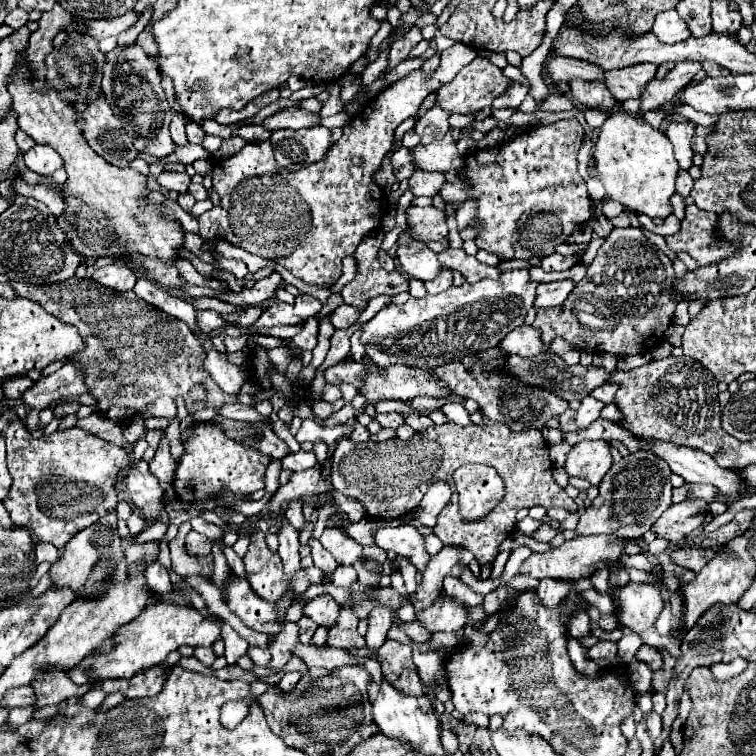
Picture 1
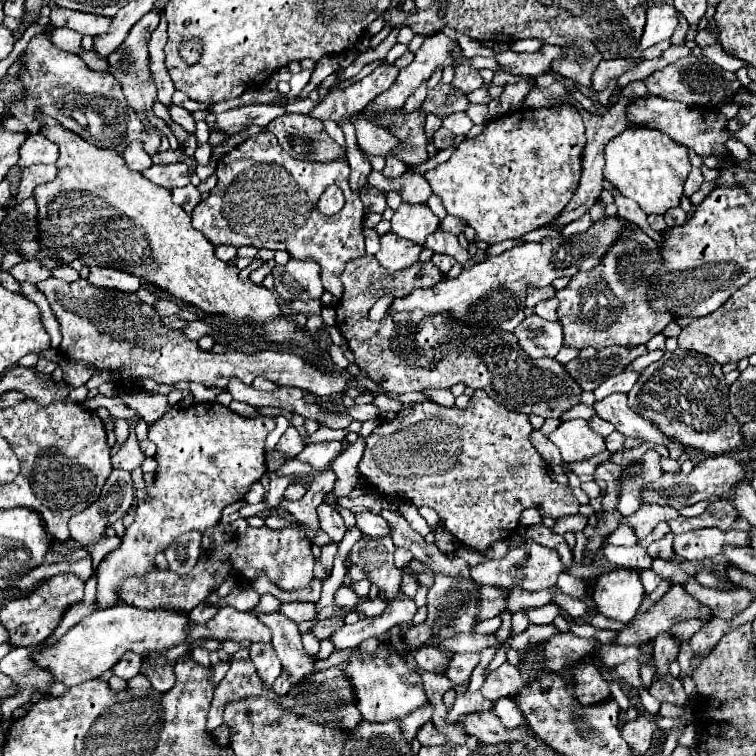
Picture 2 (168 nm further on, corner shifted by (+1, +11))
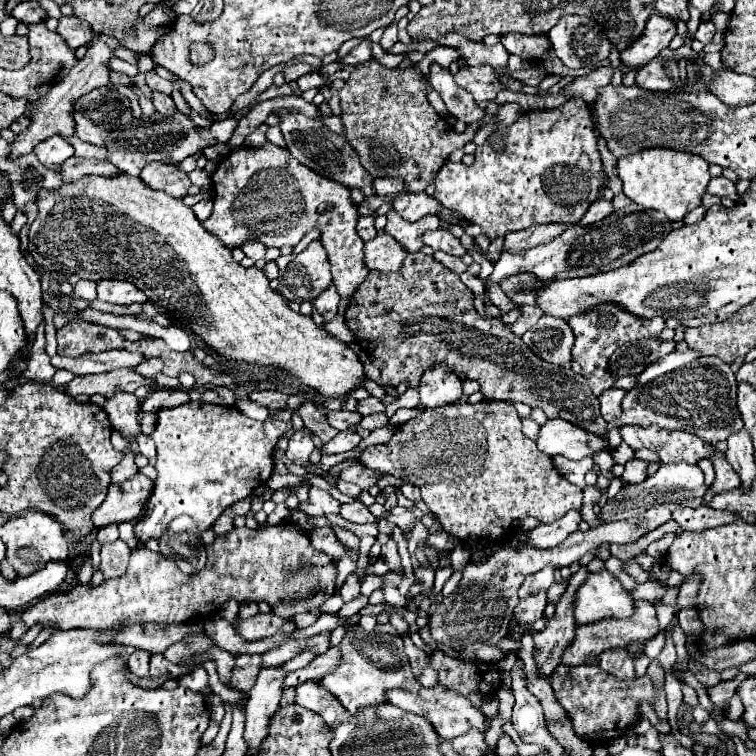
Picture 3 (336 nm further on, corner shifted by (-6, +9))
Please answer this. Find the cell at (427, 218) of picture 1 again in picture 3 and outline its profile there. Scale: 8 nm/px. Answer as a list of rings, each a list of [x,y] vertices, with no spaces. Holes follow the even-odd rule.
[[[393,210],[387,212],[387,226],[385,232],[391,234],[399,244],[403,244],[409,252],[419,252],[423,246],[421,236],[427,230],[437,230],[441,226],[441,220],[437,216],[423,216],[419,222],[407,222],[405,218],[399,218]]]

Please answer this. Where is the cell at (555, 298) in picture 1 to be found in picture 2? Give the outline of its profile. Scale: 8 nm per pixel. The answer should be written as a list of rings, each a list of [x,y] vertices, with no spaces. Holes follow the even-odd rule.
[[[530,286],[530,288],[526,290],[526,306],[528,306],[528,308],[534,308],[538,302],[548,300],[548,298],[552,298],[554,294],[556,294],[556,290],[554,290],[552,286],[544,286],[544,288],[534,288],[534,286]]]

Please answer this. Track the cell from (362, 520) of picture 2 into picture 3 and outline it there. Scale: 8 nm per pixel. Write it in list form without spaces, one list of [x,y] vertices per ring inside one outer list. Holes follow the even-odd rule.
[[[351,502],[351,504],[341,504],[341,512],[339,512],[345,520],[349,522],[357,522],[357,524],[375,524],[377,518],[367,510],[365,504],[361,502]]]

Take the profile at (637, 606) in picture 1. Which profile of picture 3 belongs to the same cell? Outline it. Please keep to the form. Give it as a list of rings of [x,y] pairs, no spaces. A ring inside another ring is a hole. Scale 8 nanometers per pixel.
[[[607,570],[591,574],[575,598],[575,620],[593,624],[607,618],[631,618],[635,602],[629,590]]]

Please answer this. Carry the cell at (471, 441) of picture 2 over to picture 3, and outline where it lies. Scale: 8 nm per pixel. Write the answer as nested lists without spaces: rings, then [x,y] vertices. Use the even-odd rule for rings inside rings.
[[[481,400],[477,404],[455,402],[441,408],[425,408],[417,418],[397,426],[389,442],[367,446],[359,460],[371,470],[417,486],[423,502],[441,520],[445,532],[459,540],[481,538],[485,542],[501,542],[515,526],[515,520],[533,516],[547,524],[583,506],[582,489],[569,484],[553,466],[551,456],[539,452],[535,442],[521,432],[521,418],[507,400]]]

